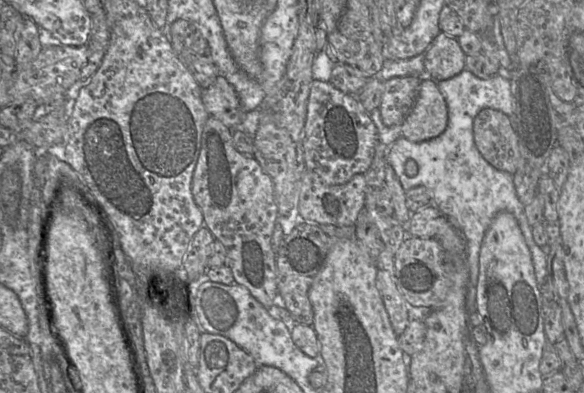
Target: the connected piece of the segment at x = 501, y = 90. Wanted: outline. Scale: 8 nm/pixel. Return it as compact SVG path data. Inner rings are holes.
M500 66L499 73L489 79L480 79L472 72L463 70L458 75L437 83L438 88L446 102L448 109L448 123L443 133L436 138L423 141L411 142L404 137L395 141L386 152L386 161L395 171L404 191L416 186L424 186L430 194L431 203L434 204L448 219L452 226L460 230L466 243L466 254L469 263L469 281L466 298L466 307L468 314L476 312L477 284L479 278L479 255L481 244L484 238L484 231L489 229L494 218L501 212L509 212L516 218L520 229L523 233L525 242L530 249L532 261L535 269L535 276L538 288L542 297L543 308L558 307L557 299L554 295L554 289L551 276L547 268L547 252L539 247L532 235L532 227L529 225L526 215L525 206L517 197L514 187L514 175L505 171L500 171L490 165L479 153L473 136L473 122L476 115L485 108L491 108L501 111L511 119L513 124L515 117L515 99L511 92L512 71ZM413 160L418 166L418 173L414 177L405 174L405 164Z

